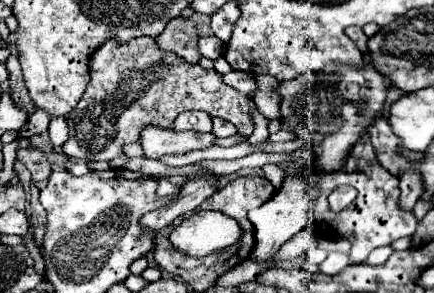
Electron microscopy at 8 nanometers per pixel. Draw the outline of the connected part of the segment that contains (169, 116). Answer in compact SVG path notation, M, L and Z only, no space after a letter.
M140 36L126 44L106 42L90 60L90 82L78 106L68 114L70 138L62 146L64 154L78 160L110 162L122 154L124 144L138 142L142 126L154 122L170 128L174 118L186 110L204 110L220 116L238 128L240 136L254 130L250 106L254 102L226 86L216 70L204 70L200 64L188 64L184 58L158 48L152 36Z

